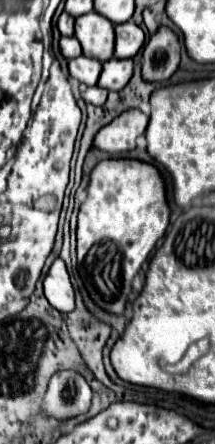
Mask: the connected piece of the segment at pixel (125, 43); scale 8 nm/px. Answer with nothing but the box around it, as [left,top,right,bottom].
[115,21,145,59]

